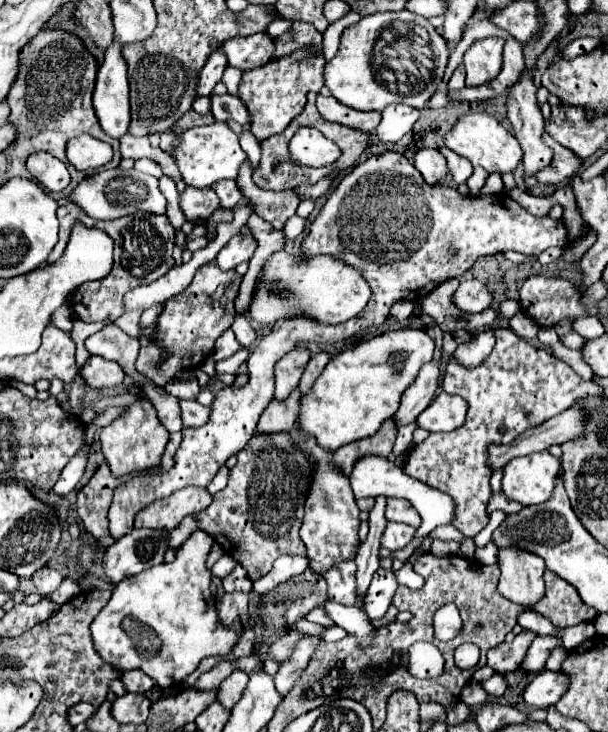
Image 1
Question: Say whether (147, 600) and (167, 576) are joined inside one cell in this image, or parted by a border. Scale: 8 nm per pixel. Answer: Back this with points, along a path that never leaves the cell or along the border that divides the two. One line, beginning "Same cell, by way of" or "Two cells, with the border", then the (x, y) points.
Same cell, by way of (147, 598)

